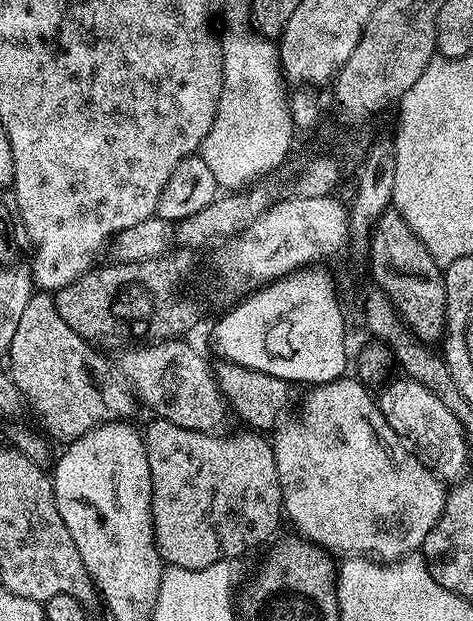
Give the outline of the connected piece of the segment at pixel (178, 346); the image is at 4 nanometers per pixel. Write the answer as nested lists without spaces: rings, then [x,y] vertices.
[[[173,340],[170,342],[157,342],[144,344],[139,348],[128,348],[123,351],[118,362],[118,370],[123,381],[130,387],[133,395],[140,398],[153,410],[153,415],[165,418],[168,422],[178,424],[187,430],[202,430],[205,432],[219,431],[224,417],[229,417],[228,403],[225,402],[220,385],[216,383],[213,367],[192,346],[187,346],[187,341]]]

